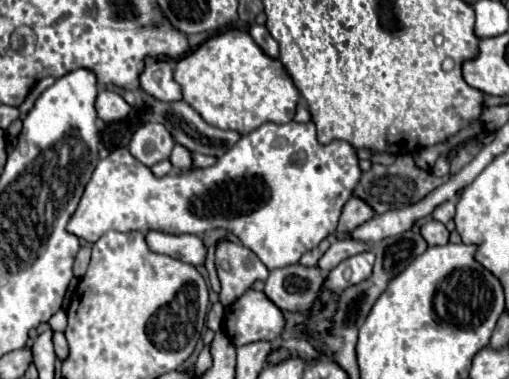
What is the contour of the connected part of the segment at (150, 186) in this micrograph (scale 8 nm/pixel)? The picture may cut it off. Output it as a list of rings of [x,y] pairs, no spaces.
[[[290,121],[286,125],[276,125],[276,123],[264,123],[262,127],[258,127],[256,131],[244,135],[228,153],[224,153],[216,165],[212,167],[206,167],[206,169],[194,169],[190,173],[178,173],[174,171],[172,175],[166,175],[166,177],[154,177],[152,171],[138,163],[128,149],[116,149],[112,151],[106,159],[102,159],[94,173],[92,173],[92,179],[88,181],[86,189],[84,189],[84,195],[80,199],[80,205],[76,209],[76,213],[70,217],[66,229],[68,233],[76,235],[78,239],[84,239],[84,241],[90,241],[90,243],[96,243],[106,231],[114,229],[114,231],[146,231],[146,229],[158,229],[158,231],[168,231],[168,233],[194,233],[194,235],[202,235],[204,231],[208,229],[216,229],[216,227],[224,227],[228,231],[232,231],[240,241],[242,245],[246,245],[248,249],[252,249],[260,261],[264,265],[268,265],[268,269],[278,269],[278,267],[286,267],[286,265],[292,265],[292,263],[298,263],[300,257],[306,253],[306,251],[312,251],[322,239],[330,237],[336,233],[336,223],[338,223],[338,217],[340,217],[340,211],[344,207],[344,203],[352,197],[352,189],[356,187],[360,179],[360,167],[358,167],[358,157],[356,157],[356,151],[352,145],[348,145],[346,141],[330,141],[328,145],[320,145],[318,139],[316,139],[316,127],[314,123],[296,123],[296,121]]]

